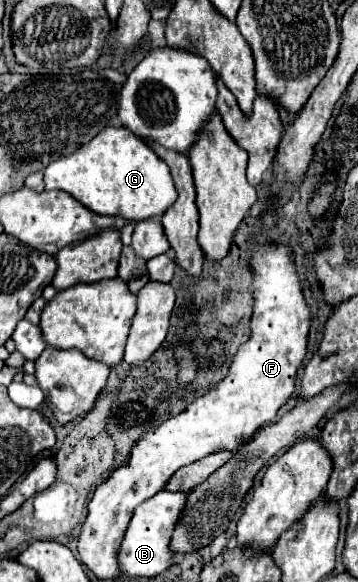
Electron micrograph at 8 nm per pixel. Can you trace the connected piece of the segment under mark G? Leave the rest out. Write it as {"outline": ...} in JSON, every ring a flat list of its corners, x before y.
{"outline":[[105,127,69,157,61,157,45,167,45,189,61,189,97,215,121,215,133,223,163,215,177,199,177,189,165,161,125,127]]}

